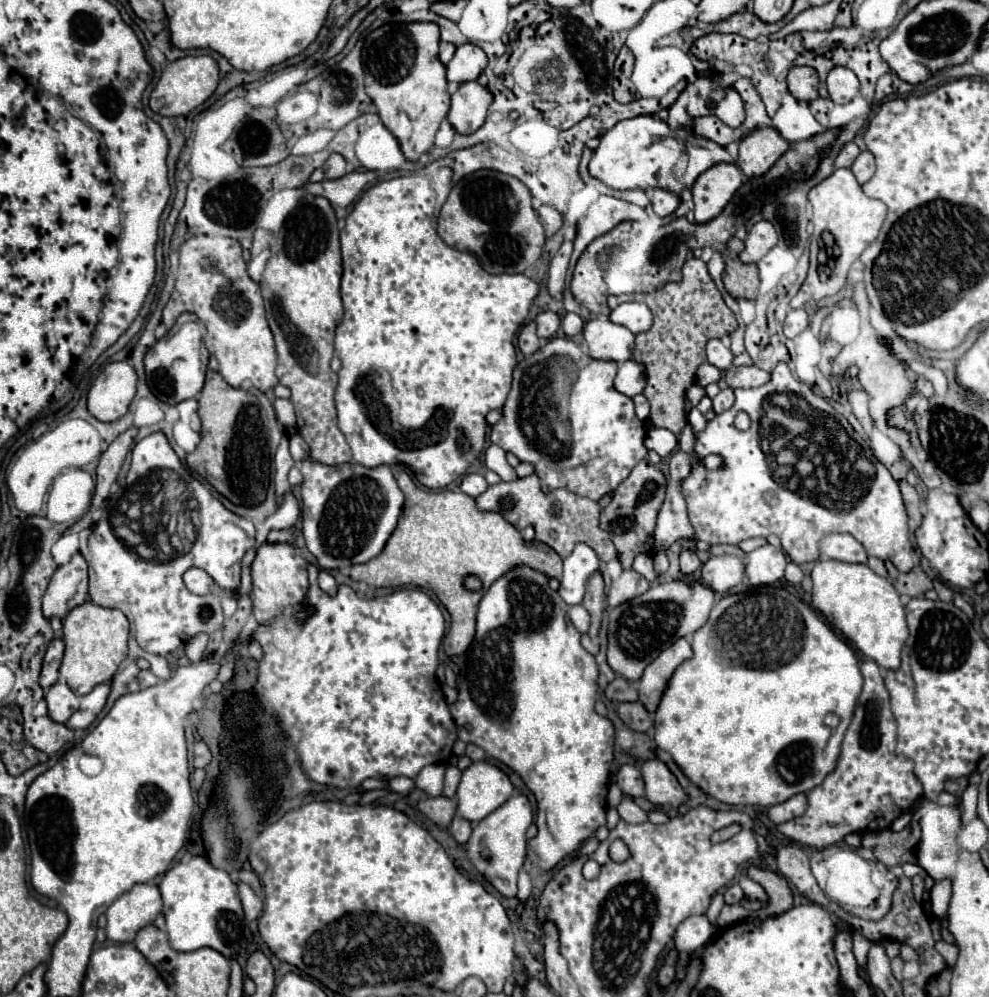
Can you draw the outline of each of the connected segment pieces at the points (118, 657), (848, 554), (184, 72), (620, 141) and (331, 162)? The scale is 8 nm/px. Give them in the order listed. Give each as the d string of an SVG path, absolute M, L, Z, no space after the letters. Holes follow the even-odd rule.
M94 603L74 607L64 619L64 659L60 677L74 689L76 695L90 693L100 683L110 683L118 665L128 653L128 619L118 609L104 609Z
M830 533L820 541L820 557L838 559L846 563L866 563L864 547L848 533Z
M190 55L184 59L176 59L168 63L168 67L162 71L160 81L156 83L150 95L150 109L166 117L188 115L192 109L202 105L214 93L216 87L218 87L218 63L210 55Z
M642 115L616 123L600 137L600 145L588 163L588 171L612 189L662 187L680 193L682 185L690 187L700 173L718 163L734 163L730 153L724 147L718 147L718 143L694 135L690 129L670 131L662 119ZM680 143L682 153L678 153Z
M332 153L330 157L328 157L328 161L324 163L324 175L326 175L326 179L340 179L340 177L344 177L346 175L346 171L348 171L348 165L346 165L346 161L344 161L344 157L342 155L338 155L338 153Z

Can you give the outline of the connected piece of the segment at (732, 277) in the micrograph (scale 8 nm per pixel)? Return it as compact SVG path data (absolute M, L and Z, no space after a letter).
M726 245L722 249L722 255L724 255L724 263L726 263L726 269L722 275L726 291L734 299L756 299L758 285L760 285L758 267L742 263L732 245L730 247Z

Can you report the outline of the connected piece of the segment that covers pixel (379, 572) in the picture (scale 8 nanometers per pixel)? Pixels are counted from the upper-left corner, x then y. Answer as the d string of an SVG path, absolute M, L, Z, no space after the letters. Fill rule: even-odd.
M408 473L398 475L406 503L398 519L398 527L388 539L384 551L368 563L354 565L350 577L374 587L418 585L436 593L452 617L448 635L444 637L446 655L460 655L468 649L476 633L478 603L490 585L506 571L528 565L546 577L562 578L562 559L544 543L522 539L520 531L506 523L498 513L478 511L472 497L456 491L424 491L416 487ZM466 577L478 577L480 589L466 589Z

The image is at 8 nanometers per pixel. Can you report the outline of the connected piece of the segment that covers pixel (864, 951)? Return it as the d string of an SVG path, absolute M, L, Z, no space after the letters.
M854 935L854 957L856 957L856 963L860 967L866 967L866 959L868 959L868 949L870 949L870 941L864 937L864 935Z

